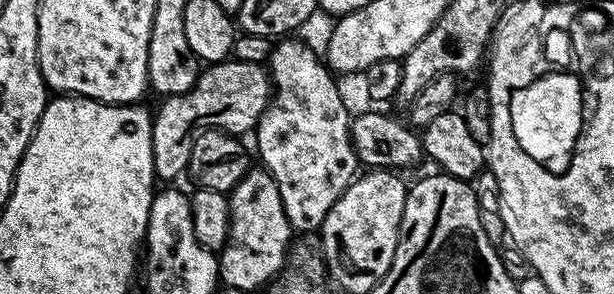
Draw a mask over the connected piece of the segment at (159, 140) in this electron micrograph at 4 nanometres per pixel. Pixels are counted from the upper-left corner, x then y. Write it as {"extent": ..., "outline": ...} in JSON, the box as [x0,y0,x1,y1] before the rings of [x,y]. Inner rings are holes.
{"extent":[152,60,274,179],"outline":[[[225,60],[205,65],[189,90],[181,94],[170,94],[164,102],[154,110],[152,120],[152,173],[157,179],[176,178],[187,171],[190,160],[190,148],[194,148],[194,140],[202,130],[224,130],[227,134],[244,136],[244,133],[255,131],[256,124],[269,106],[274,87],[269,74],[261,63],[238,62]]]}

